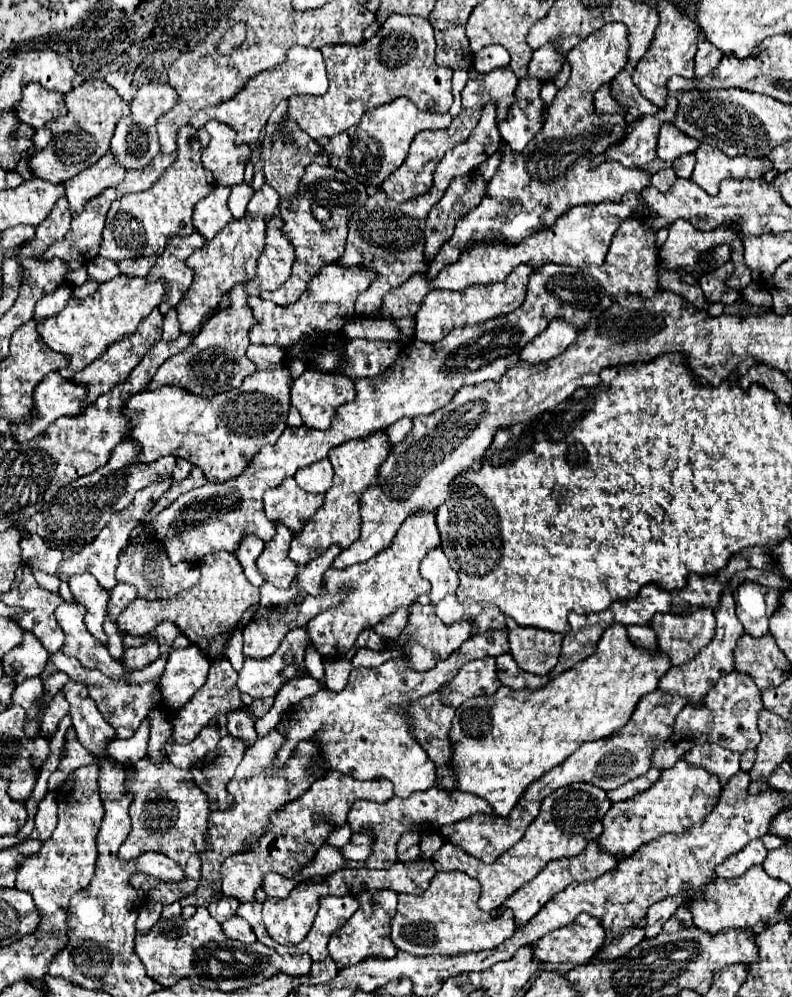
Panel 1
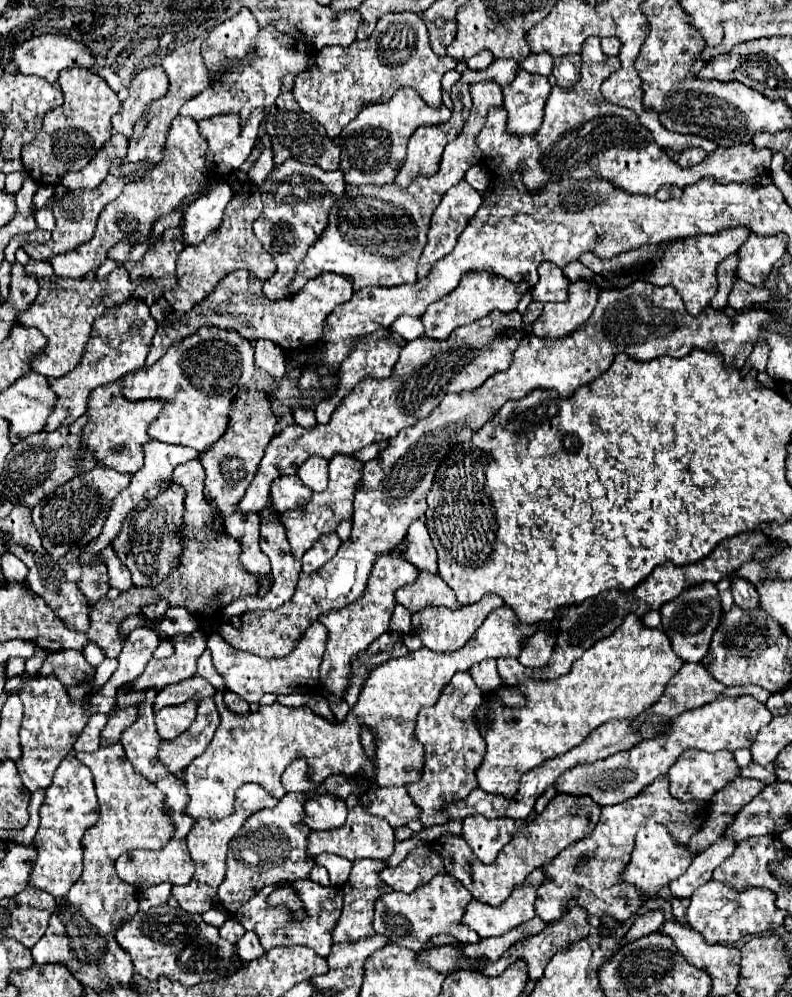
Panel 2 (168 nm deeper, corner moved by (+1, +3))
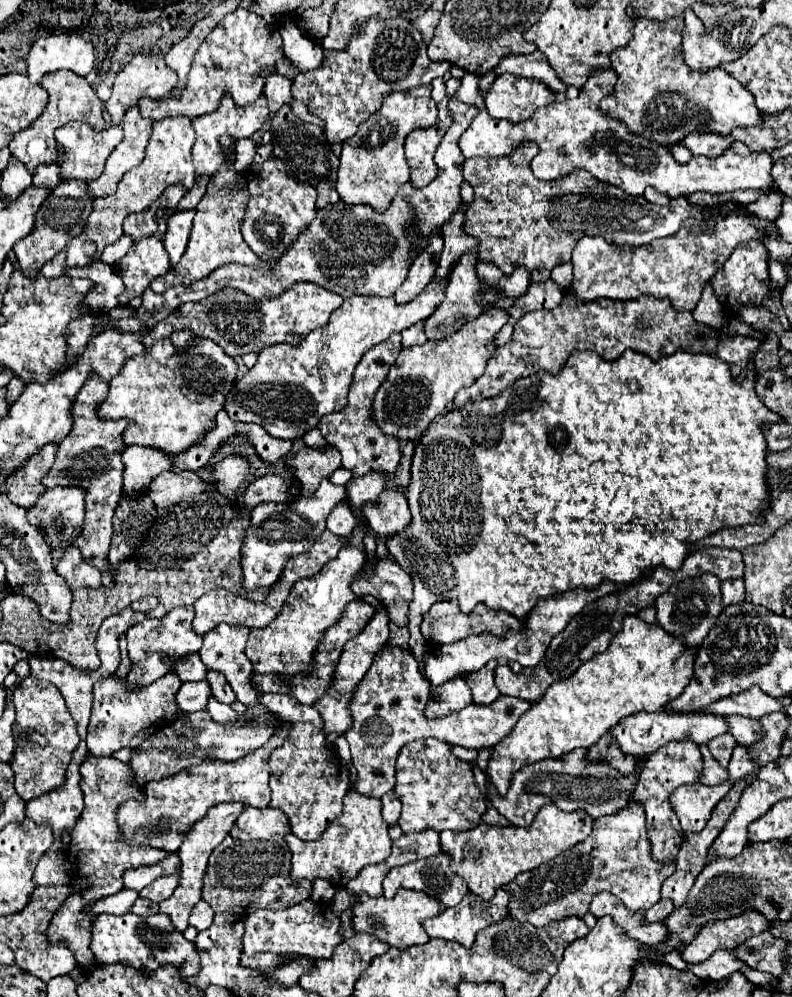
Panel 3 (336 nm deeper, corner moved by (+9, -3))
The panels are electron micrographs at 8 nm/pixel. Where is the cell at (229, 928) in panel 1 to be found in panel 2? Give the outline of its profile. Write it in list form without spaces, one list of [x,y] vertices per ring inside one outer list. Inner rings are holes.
[[[245,932],[245,936],[237,942],[237,954],[239,954],[241,960],[249,962],[249,960],[255,960],[255,958],[263,956],[265,950],[263,950],[263,946],[259,944],[259,940],[253,932]]]

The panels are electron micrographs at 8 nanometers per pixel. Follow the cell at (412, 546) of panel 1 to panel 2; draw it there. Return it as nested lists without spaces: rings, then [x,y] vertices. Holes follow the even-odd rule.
[[[387,552],[377,558],[373,572],[369,576],[365,594],[355,604],[349,604],[343,610],[327,612],[327,614],[319,616],[319,622],[325,624],[325,628],[329,628],[327,650],[325,650],[323,664],[321,664],[321,686],[325,688],[323,690],[325,694],[335,694],[335,696],[343,698],[343,692],[347,692],[347,686],[351,680],[353,658],[359,652],[367,650],[375,638],[379,638],[383,632],[389,630],[389,620],[391,620],[393,608],[395,608],[395,590],[413,582],[417,578],[417,574],[419,574],[419,570],[413,564],[405,562],[401,556],[395,556],[393,552]]]

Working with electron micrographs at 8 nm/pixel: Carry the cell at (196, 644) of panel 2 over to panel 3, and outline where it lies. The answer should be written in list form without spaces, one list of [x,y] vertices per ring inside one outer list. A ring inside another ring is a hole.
[[[189,654],[187,660],[175,660],[173,670],[171,670],[181,682],[195,682],[195,680],[203,680],[207,676],[207,668],[203,670],[203,662],[199,658],[199,654]]]

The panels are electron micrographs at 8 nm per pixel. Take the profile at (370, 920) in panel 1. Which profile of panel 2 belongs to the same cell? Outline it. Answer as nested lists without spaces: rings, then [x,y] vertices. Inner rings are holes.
[[[359,860],[353,864],[351,876],[347,880],[347,884],[341,888],[345,900],[343,900],[343,914],[333,930],[333,942],[353,942],[353,940],[361,940],[361,938],[371,938],[375,936],[373,930],[373,904],[381,894],[391,892],[391,888],[387,888],[383,884],[383,880],[379,878],[379,872],[385,868],[385,862],[379,860]]]

